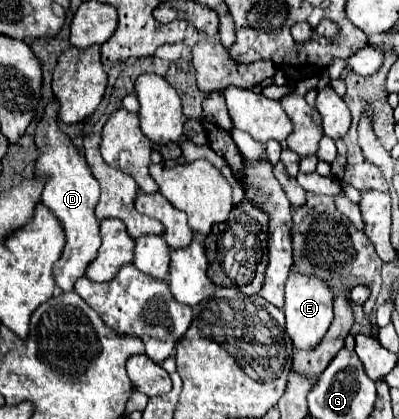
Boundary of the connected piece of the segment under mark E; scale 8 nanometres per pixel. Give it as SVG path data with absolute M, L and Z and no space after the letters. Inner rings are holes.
M290 271L288 281L286 281L284 315L286 315L286 331L296 349L312 349L322 341L324 333L328 331L328 327L334 319L332 299L334 299L334 293L330 291L330 287L326 287L326 283L322 279Z

